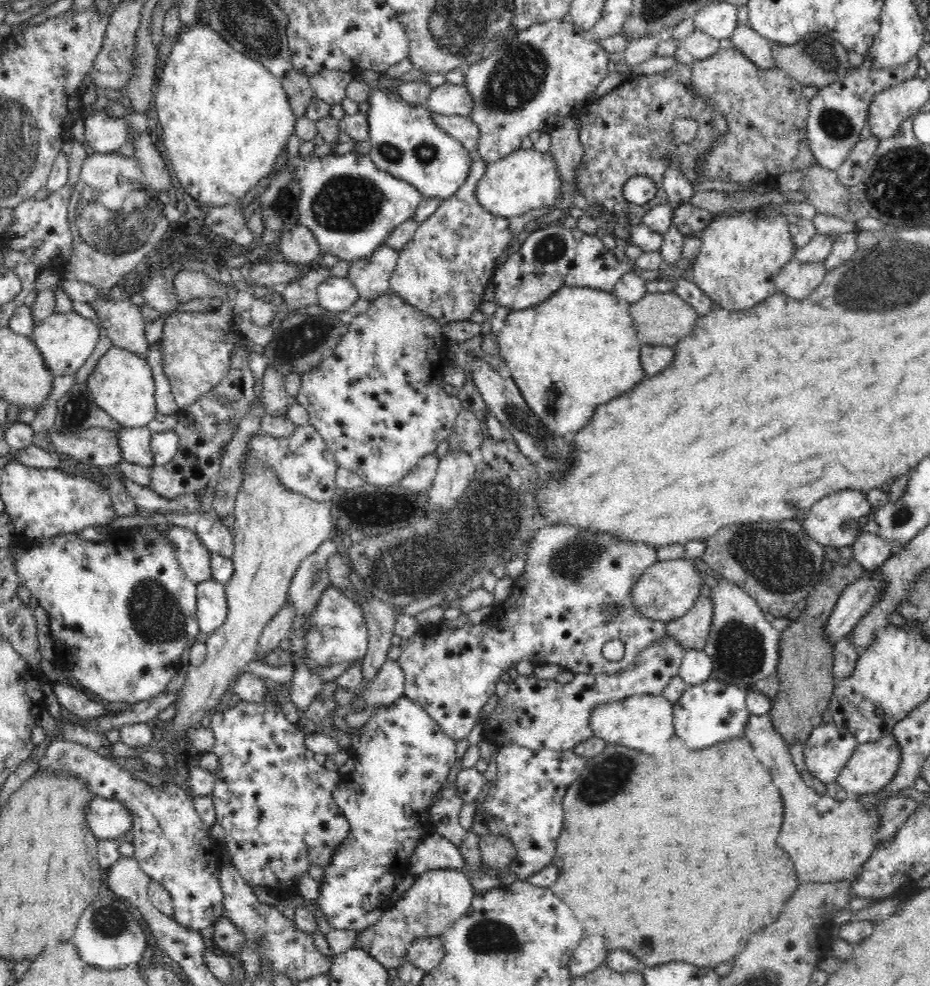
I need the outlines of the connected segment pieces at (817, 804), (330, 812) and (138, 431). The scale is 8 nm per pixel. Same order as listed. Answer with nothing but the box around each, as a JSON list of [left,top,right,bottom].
[[744,714,882,884],[209,700,350,896],[114,426,153,468]]

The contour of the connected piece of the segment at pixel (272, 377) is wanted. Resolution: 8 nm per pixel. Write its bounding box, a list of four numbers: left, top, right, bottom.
[260,365,294,416]

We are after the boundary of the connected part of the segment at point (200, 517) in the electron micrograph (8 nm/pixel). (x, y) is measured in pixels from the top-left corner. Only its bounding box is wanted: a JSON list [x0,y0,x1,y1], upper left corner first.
[168,511,234,558]

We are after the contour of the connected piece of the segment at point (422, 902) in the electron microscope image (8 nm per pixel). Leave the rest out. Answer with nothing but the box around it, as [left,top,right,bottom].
[353,869,475,970]

